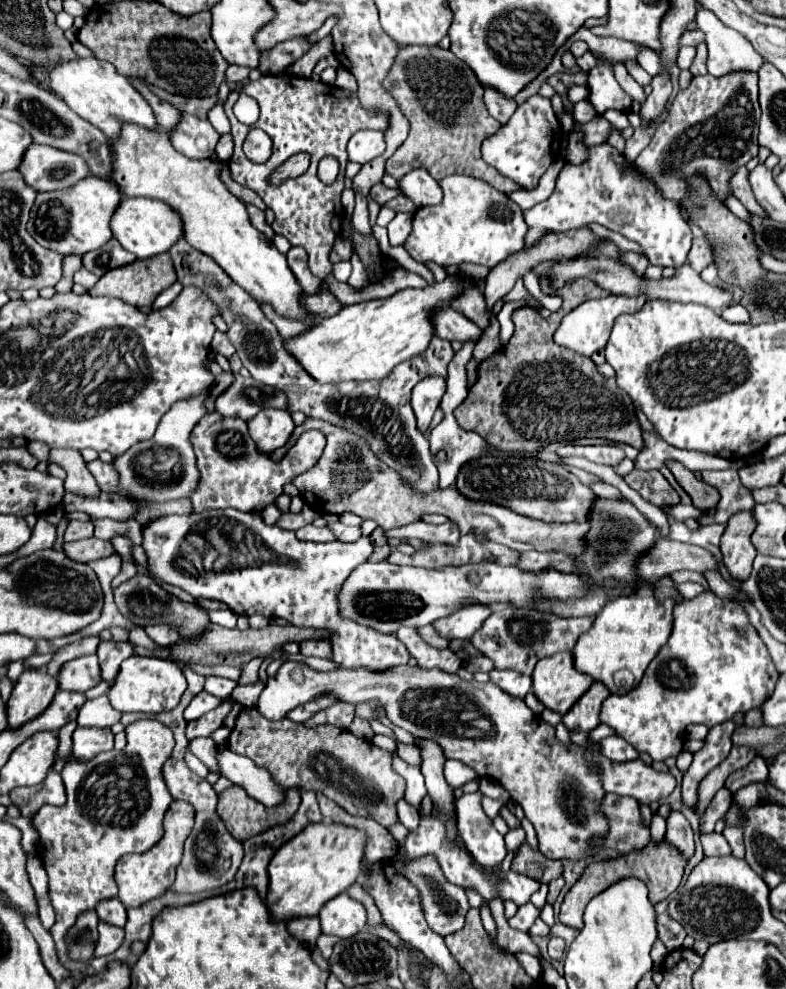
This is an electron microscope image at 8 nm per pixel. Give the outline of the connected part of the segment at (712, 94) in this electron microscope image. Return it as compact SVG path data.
M733 71L733 73L721 75L721 77L713 77L713 75L693 77L689 89L679 91L679 95L675 97L667 121L657 129L657 133L655 133L653 141L647 145L647 149L635 159L635 165L641 165L641 169L645 169L645 173L649 173L649 177L653 177L653 181L657 181L657 185L661 185L661 189L665 189L665 197L673 197L675 201L683 201L683 197L687 195L687 187L685 187L683 179L685 179L685 175L693 175L693 173L701 173L703 177L707 177L715 195L719 199L723 199L725 191L731 193L729 185L727 185L731 173L735 173L735 169L739 165L745 165L751 157L757 155L759 115L761 115L759 77L755 71Z

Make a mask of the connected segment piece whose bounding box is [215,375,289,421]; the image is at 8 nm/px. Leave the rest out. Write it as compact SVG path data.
M237 375L233 385L223 391L217 401L215 401L215 411L219 411L225 417L241 417L241 419L251 419L259 409L267 407L275 409L287 409L289 399L287 393L263 383L253 381L253 377L245 379Z

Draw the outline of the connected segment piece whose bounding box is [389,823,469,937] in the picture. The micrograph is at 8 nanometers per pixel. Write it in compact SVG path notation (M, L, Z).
M393 825L389 827L389 833L395 837L397 841L397 853L395 857L391 859L391 865L403 875L403 877L409 877L409 881L417 887L419 891L419 899L421 899L421 907L423 907L423 913L425 913L425 919L429 923L429 927L435 929L435 933L439 935L449 935L449 933L455 933L457 929L463 927L465 923L465 913L469 909L469 903L467 903L467 895L461 887L449 883L437 863L437 859L433 855L423 855L423 857L417 857L417 859L407 859L407 851L405 851L405 839L409 835L409 831L405 829L405 825Z

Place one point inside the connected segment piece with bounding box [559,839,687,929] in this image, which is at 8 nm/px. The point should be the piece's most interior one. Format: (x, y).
(660, 865)

